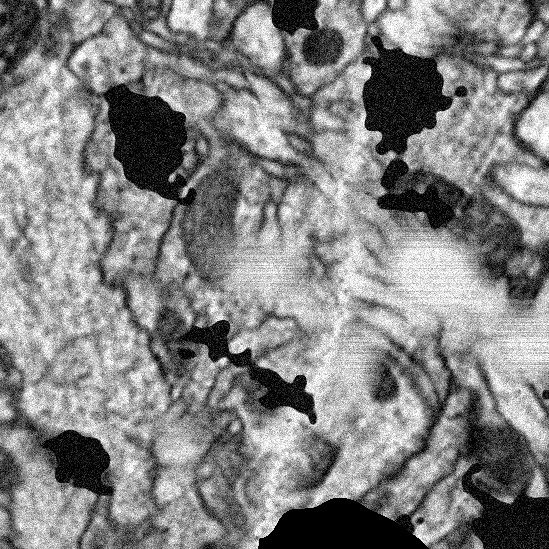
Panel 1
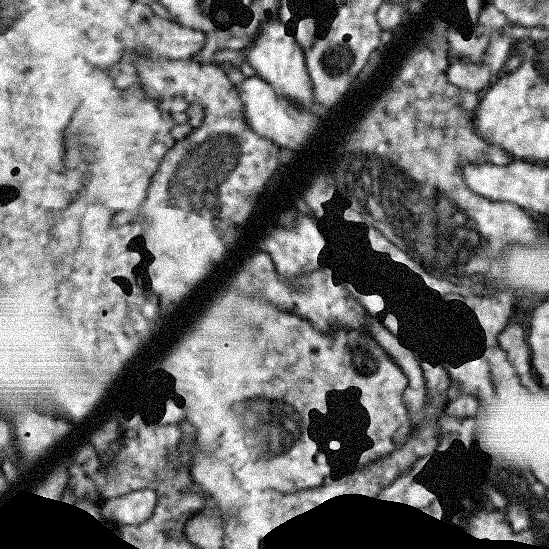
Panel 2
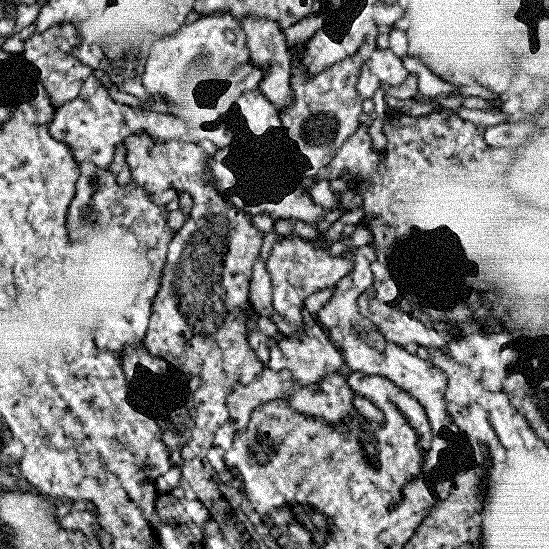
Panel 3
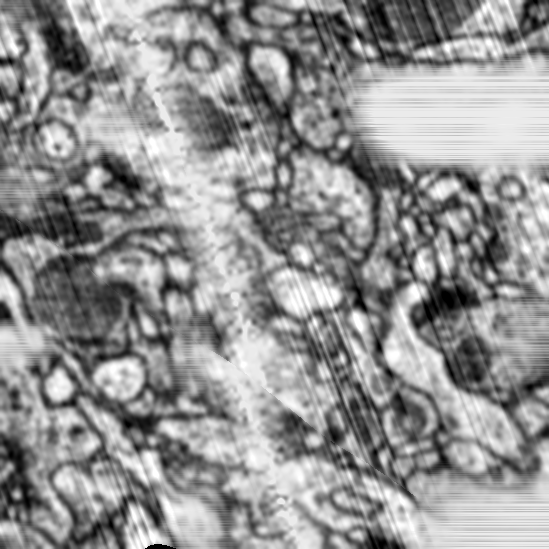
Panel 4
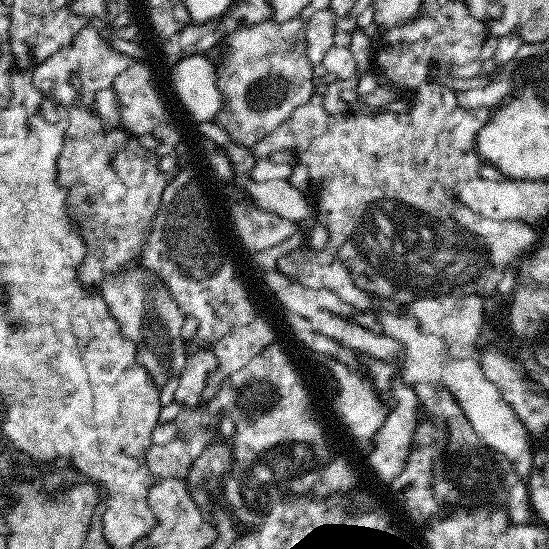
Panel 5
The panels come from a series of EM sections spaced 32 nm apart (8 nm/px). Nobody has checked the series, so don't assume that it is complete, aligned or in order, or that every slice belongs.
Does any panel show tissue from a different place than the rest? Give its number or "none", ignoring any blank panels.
4

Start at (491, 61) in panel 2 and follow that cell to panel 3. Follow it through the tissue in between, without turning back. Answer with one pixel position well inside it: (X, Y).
(533, 97)

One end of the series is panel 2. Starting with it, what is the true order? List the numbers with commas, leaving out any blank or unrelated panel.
2, 3, 1, 5

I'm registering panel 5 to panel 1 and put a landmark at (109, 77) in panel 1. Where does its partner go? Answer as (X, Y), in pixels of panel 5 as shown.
(78, 88)

